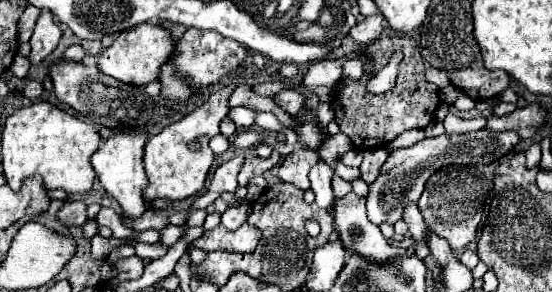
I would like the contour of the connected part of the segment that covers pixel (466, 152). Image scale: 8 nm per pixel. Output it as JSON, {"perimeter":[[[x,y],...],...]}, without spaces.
{"perimeter":[[[472,131],[472,133],[444,133],[440,137],[424,139],[408,149],[396,149],[388,155],[386,163],[380,169],[378,179],[374,185],[370,185],[370,195],[366,199],[368,207],[368,219],[376,225],[388,221],[396,223],[402,217],[402,207],[410,201],[418,203],[424,185],[432,173],[436,173],[440,167],[446,165],[486,165],[502,159],[508,155],[522,139],[516,131],[504,131],[504,133],[492,133],[492,131]]]}

